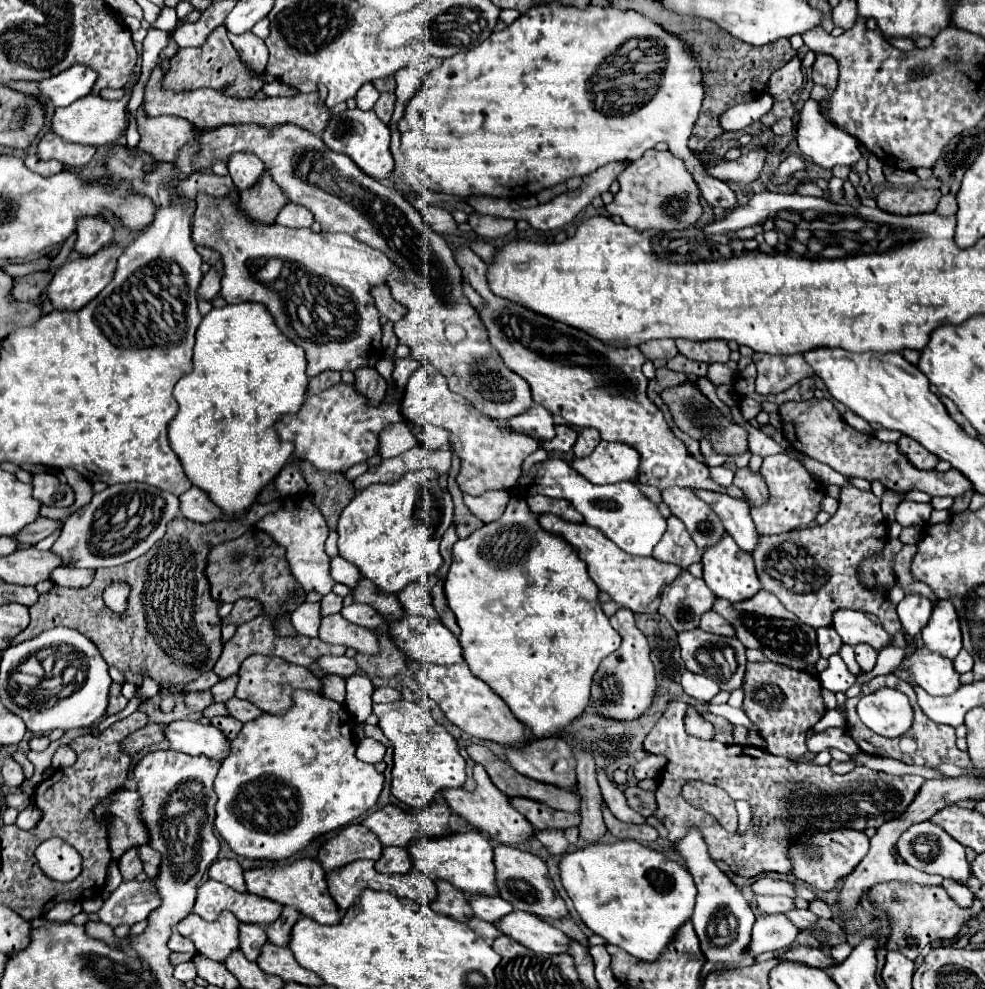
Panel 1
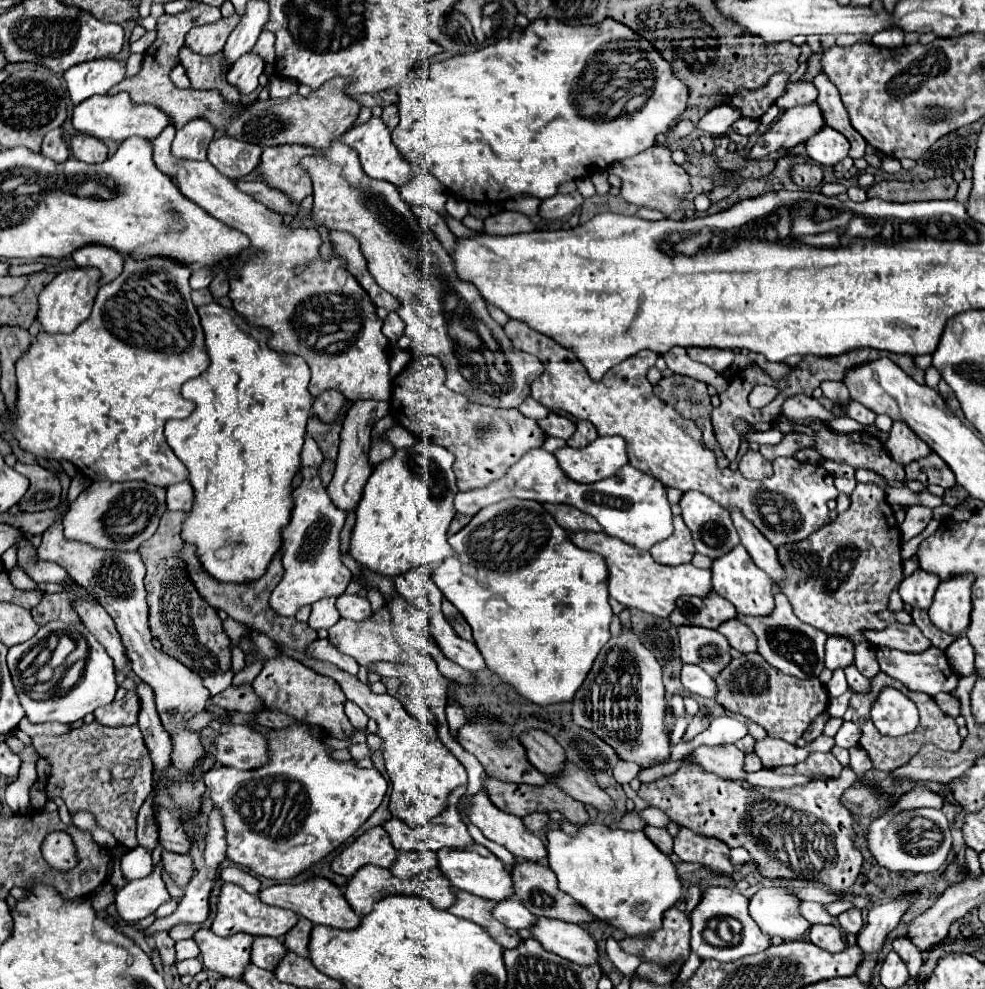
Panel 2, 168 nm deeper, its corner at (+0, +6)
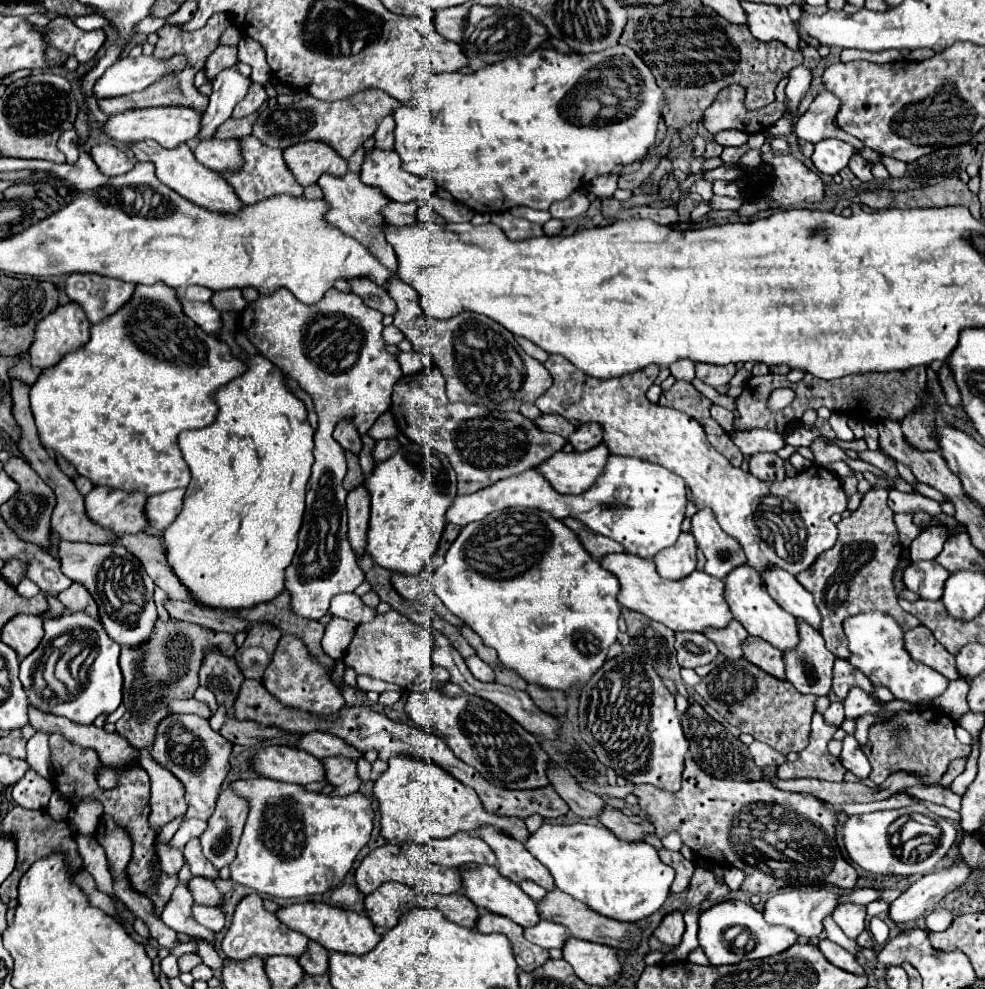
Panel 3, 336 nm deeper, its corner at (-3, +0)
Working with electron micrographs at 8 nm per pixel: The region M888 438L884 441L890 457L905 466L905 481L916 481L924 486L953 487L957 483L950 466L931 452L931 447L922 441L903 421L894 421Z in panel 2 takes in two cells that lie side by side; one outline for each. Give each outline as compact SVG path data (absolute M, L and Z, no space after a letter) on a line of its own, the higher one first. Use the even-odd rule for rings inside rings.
M894 421L888 438L884 441L890 457L906 466L913 461L925 459L930 455L931 447L922 441L903 421Z
M935 452L925 459L913 461L905 466L905 481L916 481L924 486L939 485L942 488L953 487L957 483L950 466Z

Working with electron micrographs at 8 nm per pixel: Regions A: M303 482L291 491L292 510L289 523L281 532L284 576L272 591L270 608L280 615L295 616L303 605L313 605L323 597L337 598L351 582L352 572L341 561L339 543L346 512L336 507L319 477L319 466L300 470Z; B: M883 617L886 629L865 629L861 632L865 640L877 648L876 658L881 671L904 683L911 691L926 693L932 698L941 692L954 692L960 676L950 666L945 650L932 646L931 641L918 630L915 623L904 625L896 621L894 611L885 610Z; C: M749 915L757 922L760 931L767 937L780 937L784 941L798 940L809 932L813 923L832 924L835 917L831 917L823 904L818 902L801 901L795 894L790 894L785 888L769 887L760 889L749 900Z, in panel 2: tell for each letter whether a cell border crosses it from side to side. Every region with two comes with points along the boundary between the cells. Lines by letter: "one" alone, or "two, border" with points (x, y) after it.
A: one
B: two, border (931, 646), (919, 652), (907, 652), (888, 646), (876, 647)
C: two, border (799, 900), (797, 910), (811, 923)

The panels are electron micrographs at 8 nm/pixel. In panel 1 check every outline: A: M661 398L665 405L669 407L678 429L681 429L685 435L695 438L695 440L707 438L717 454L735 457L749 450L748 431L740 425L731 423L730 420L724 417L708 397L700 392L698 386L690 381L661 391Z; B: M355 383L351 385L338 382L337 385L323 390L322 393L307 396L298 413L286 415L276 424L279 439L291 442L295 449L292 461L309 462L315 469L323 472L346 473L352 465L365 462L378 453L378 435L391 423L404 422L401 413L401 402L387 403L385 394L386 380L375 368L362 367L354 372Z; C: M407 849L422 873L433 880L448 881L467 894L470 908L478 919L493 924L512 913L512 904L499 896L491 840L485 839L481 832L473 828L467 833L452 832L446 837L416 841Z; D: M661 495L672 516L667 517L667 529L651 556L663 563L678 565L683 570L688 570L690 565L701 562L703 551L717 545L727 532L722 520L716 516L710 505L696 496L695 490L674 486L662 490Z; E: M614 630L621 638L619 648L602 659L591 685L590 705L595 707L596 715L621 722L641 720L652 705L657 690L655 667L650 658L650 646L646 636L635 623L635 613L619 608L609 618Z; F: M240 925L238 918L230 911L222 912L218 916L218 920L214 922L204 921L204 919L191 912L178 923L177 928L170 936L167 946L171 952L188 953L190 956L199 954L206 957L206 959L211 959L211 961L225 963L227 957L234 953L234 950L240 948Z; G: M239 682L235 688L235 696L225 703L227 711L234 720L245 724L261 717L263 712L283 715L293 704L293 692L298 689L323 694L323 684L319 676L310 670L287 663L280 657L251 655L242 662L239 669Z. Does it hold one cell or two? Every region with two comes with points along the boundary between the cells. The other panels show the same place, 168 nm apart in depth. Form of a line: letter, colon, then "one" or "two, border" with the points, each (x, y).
A: one
B: two, border (354, 384), (354, 387), (366, 399), (368, 405), (376, 405), (384, 400)
C: two, border (467, 895), (483, 894), (498, 896)
D: two, border (672, 515), (674, 514), (682, 521), (693, 542), (702, 551)
E: one
F: two, border (176, 929), (193, 942), (197, 953)
G: two, border (234, 696), (251, 701), (262, 712)

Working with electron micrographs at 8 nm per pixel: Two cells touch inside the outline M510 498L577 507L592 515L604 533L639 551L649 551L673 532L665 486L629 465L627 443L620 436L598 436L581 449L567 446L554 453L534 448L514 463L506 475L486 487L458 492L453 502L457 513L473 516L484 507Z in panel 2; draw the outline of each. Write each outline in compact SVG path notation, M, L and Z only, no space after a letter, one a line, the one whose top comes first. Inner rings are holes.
M598 436L592 443L581 449L573 447L564 447L555 451L553 455L558 460L558 465L563 469L564 473L580 483L592 483L607 479L617 473L619 469L629 464L627 443L620 436Z
M534 448L500 479L486 487L458 492L454 498L457 513L473 516L493 503L504 499L518 498L538 501L538 503L568 504L592 515L603 532L639 551L649 551L656 543L669 538L673 532L673 516L668 503L665 486L646 472L638 471L631 465L619 469L614 475L592 483L580 483L570 479L558 465L553 453Z

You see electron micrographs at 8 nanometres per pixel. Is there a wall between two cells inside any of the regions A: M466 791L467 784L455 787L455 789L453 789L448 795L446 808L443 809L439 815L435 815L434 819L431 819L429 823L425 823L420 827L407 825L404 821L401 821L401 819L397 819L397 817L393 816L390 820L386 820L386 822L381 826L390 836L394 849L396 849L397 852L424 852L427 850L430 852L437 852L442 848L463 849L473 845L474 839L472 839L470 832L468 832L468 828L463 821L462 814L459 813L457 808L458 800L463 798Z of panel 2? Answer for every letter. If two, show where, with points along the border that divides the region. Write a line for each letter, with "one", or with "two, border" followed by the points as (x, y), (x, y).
A: one

